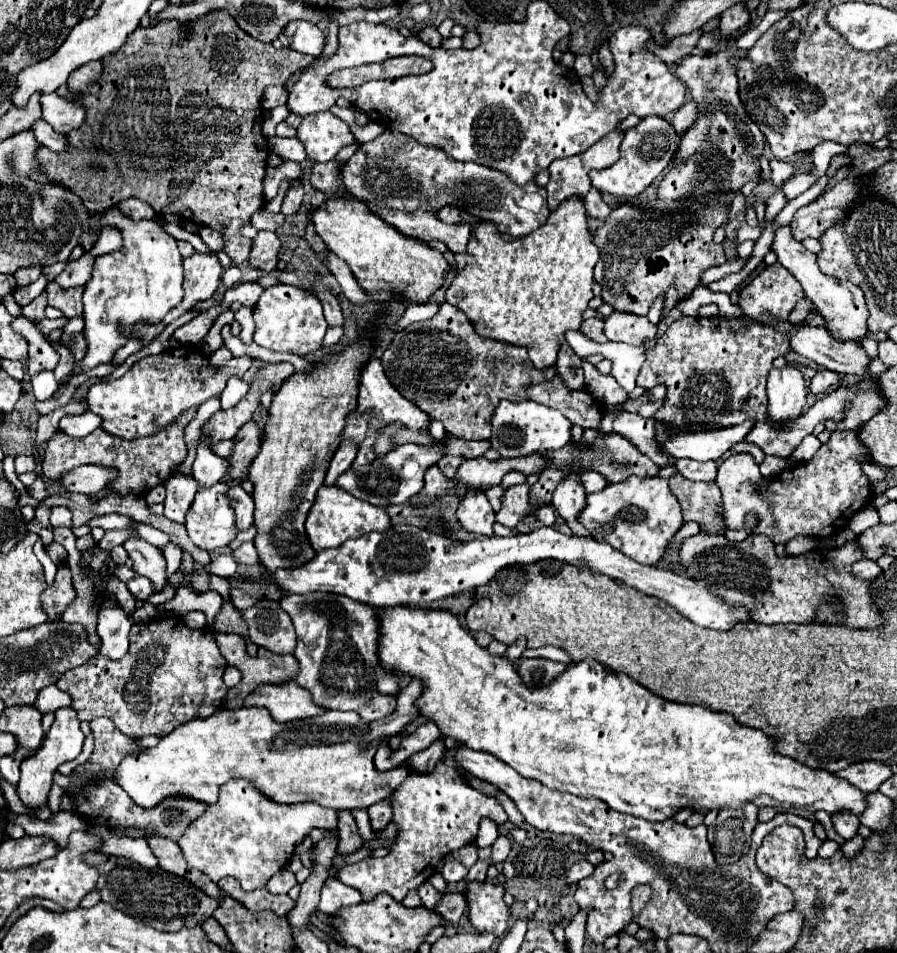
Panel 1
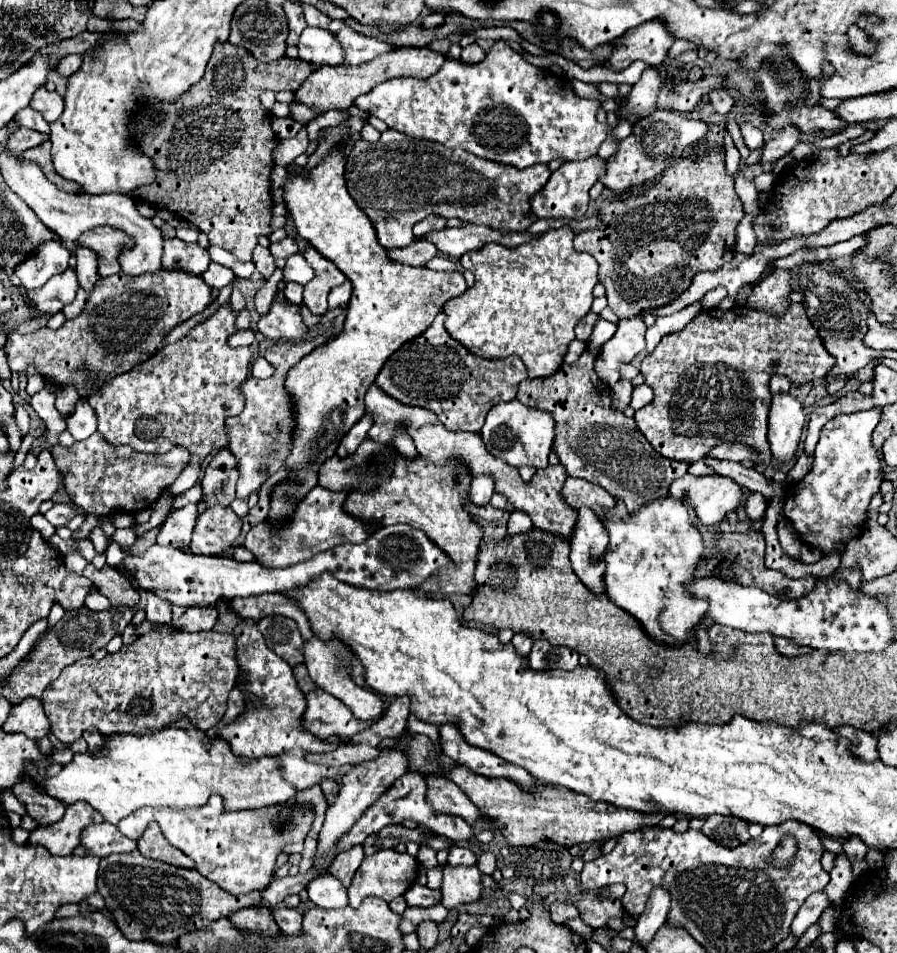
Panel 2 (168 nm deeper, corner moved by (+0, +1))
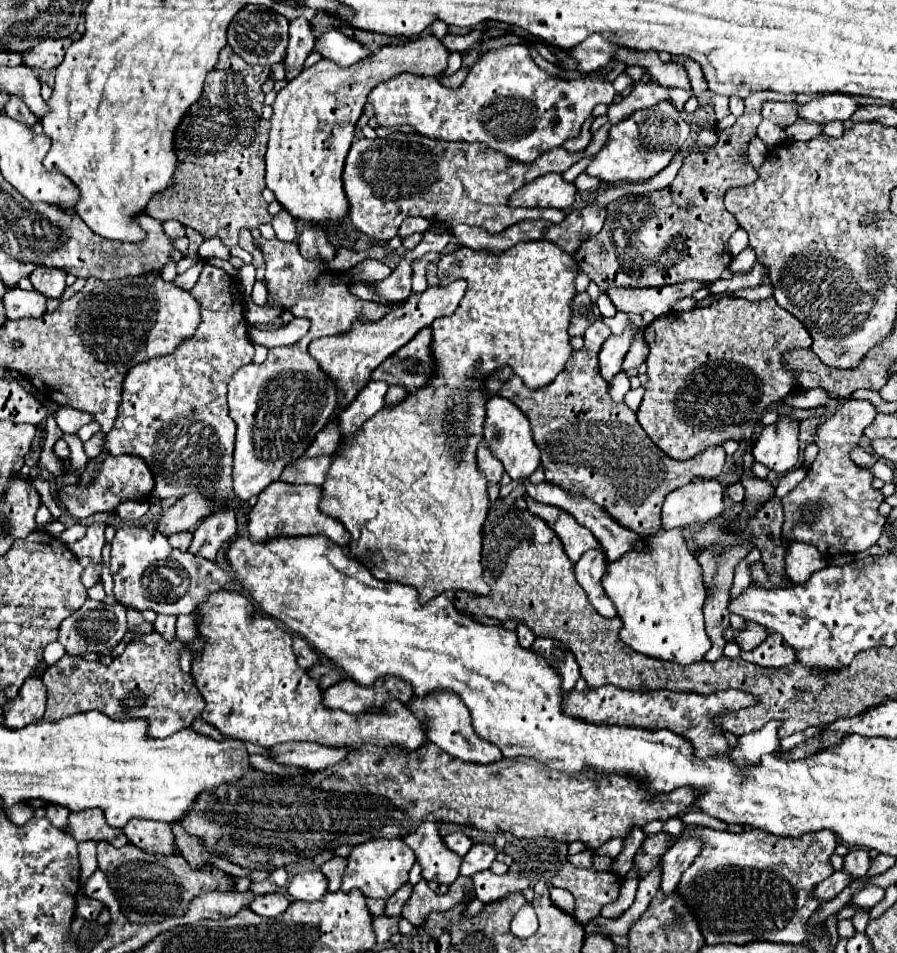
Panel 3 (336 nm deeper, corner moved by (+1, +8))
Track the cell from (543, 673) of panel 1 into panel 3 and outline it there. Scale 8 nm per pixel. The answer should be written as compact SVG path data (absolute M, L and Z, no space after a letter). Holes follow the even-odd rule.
M536 638L532 650L540 652L540 656L544 656L548 664L552 664L562 674L562 682L566 690L574 688L576 680L580 678L580 668L574 654L564 644L560 644L554 638Z

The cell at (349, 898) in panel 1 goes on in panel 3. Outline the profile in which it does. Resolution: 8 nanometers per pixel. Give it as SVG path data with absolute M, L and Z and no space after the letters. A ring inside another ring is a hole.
M320 870L302 872L290 880L286 890L290 896L294 896L294 900L314 902L314 900L320 900L328 892L328 878Z

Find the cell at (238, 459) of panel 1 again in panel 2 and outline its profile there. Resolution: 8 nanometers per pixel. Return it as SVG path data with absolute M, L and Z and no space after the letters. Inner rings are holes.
M229 449L217 451L201 479L201 489L203 489L201 503L205 507L215 507L215 505L229 507L235 499L237 479L239 479L239 473L235 467L233 453Z

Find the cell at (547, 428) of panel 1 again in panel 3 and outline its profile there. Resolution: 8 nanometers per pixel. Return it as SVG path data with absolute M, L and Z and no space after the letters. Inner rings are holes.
M494 396L486 404L484 442L492 452L492 456L496 456L504 464L504 470L512 476L512 480L528 478L540 466L540 448L532 438L532 424L528 416L524 416L524 412L516 404L512 404L502 396Z

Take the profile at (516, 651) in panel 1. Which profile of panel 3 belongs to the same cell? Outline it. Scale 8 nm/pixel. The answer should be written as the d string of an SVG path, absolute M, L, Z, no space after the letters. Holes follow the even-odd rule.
M518 624L518 628L516 628L516 632L518 632L518 640L520 640L520 644L524 646L524 648L530 648L532 646L532 642L534 642L534 632L532 630L528 630L524 624Z

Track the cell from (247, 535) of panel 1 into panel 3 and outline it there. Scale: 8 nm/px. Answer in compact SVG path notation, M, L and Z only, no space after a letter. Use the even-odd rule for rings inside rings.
M336 420L336 422L330 422L328 428L318 432L318 436L314 438L308 452L304 452L302 458L312 458L312 456L320 456L320 454L332 454L332 452L338 450L338 444L340 444L340 432L338 432L338 420Z

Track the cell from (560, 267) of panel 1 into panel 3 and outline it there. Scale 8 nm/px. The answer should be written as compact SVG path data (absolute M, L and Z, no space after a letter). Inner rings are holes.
M534 240L534 242L520 242L516 246L512 246L510 250L506 252L500 252L500 254L492 254L488 250L468 250L468 248L458 248L454 252L456 260L454 264L450 264L450 254L444 254L438 262L438 278L440 278L440 284L446 286L450 284L452 280L458 280L458 278L464 278L468 280L468 290L464 294L464 298L460 300L458 308L454 314L450 316L440 316L434 320L432 324L432 330L434 330L434 356L436 356L436 380L432 380L432 388L428 388L428 392L416 392L416 396L408 396L402 404L394 406L394 408L382 408L378 414L374 414L370 420L366 420L362 424L362 428L348 436L348 438L342 438L340 440L340 446L338 446L338 456L336 460L332 462L330 470L328 470L328 476L326 476L326 484L322 486L322 512L340 520L344 524L344 528L350 532L350 554L354 556L368 556L372 554L372 560L366 562L366 566L370 568L370 572L378 578L378 580L392 580L392 582L400 582L400 584L408 584L408 586L414 586L418 592L420 592L420 598L422 602L426 602L428 598L434 598L442 592L448 592L448 590L466 590L466 592L472 592L472 594L488 594L490 588L488 584L482 580L482 526L486 522L486 514L488 514L488 496L486 496L486 480L484 476L480 476L480 470L476 468L476 450L482 442L482 424L484 424L484 392L482 392L482 382L484 382L484 376L496 372L498 368L502 366L512 366L514 374L518 374L524 384L528 388L540 388L540 386L546 386L548 382L552 382L556 378L556 374L564 368L564 364L568 362L568 358L572 356L574 348L570 344L570 334L568 334L568 324L572 320L572 302L574 302L574 296L578 294L576 290L576 276L580 274L580 264L578 260L574 260L568 252L564 252L562 248L558 248L556 244L548 242L548 240Z

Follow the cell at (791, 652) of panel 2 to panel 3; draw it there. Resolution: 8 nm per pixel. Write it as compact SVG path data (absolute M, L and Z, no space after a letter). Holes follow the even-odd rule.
M770 632L768 638L760 646L756 646L750 652L742 652L740 658L754 662L754 664L760 664L760 666L782 668L782 666L788 666L796 660L796 652L792 646L784 644L784 638L780 634Z

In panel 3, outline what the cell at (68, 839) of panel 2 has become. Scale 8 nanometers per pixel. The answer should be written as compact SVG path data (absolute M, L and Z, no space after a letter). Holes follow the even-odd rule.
M100 808L70 812L64 832L74 836L76 842L106 840L106 842L110 842L114 846L124 846L128 842L128 838L124 836L122 830L108 826L108 822L104 820L104 812Z

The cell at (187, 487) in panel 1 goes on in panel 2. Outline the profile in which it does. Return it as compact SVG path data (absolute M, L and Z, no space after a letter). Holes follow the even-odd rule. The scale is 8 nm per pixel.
M187 505L173 511L157 533L159 545L171 545L177 549L187 549L193 533L193 523L197 519L197 505Z

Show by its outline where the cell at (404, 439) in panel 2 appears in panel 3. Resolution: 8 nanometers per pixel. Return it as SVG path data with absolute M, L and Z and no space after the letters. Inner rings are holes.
M392 386L388 389L385 396L385 405L393 406L400 403L407 396L406 389L403 386Z

